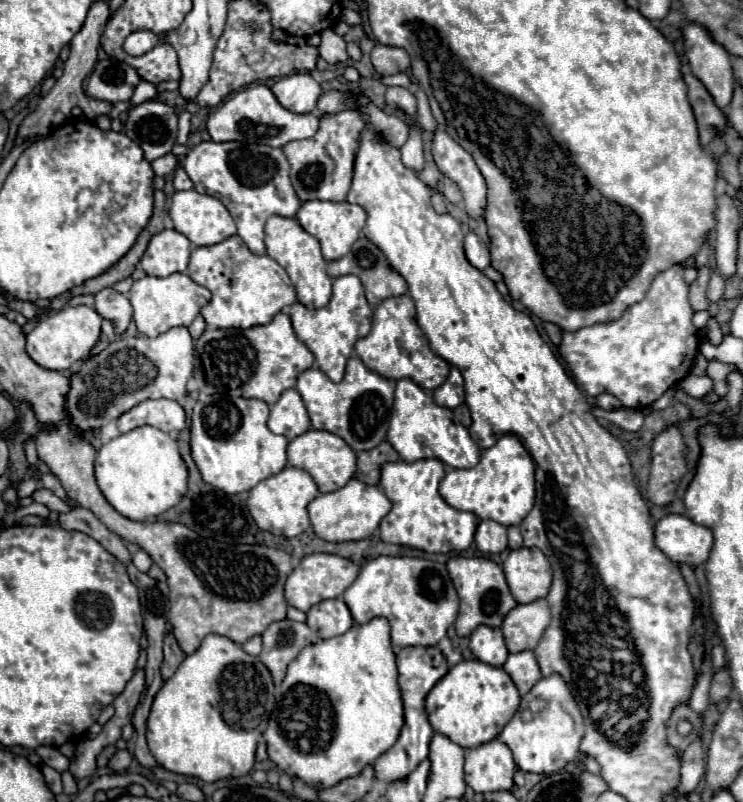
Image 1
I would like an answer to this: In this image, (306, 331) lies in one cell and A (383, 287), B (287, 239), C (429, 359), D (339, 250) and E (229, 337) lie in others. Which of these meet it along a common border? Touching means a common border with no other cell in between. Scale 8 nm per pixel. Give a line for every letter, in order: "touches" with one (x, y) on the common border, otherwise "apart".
A: touches (362, 285)
B: touches (319, 307)
C: touches (367, 333)
D: apart
E: touches (300, 339)

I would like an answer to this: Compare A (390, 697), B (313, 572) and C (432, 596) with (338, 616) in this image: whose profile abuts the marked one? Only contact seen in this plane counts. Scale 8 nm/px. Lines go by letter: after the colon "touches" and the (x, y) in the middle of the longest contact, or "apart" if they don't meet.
A: touches (342, 633)
B: touches (322, 600)
C: touches (349, 609)

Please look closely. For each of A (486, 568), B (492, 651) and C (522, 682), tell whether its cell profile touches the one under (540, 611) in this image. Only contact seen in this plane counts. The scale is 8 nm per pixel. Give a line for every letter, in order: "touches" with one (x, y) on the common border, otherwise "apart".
A: touches (507, 613)
B: touches (504, 640)
C: touches (521, 651)

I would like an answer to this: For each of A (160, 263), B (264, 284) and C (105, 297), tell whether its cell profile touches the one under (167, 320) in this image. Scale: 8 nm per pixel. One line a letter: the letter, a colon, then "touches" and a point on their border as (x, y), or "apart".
A: touches (165, 276)
B: touches (204, 287)
C: touches (131, 306)

